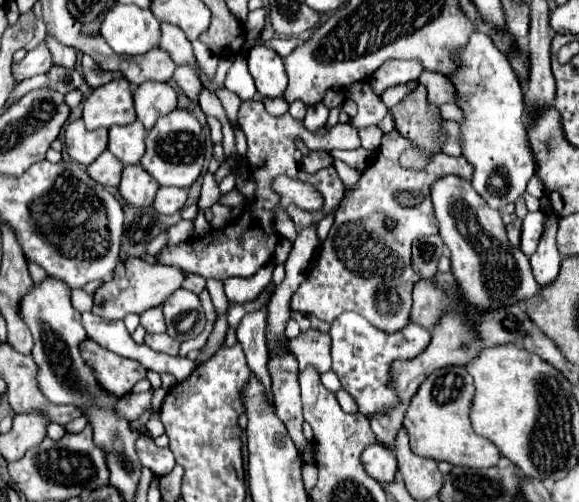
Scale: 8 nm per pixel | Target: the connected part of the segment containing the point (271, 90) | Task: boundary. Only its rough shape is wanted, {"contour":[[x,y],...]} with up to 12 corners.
{"contour":[[266,46],[248,52],[248,68],[262,98],[286,88],[282,58]]}

